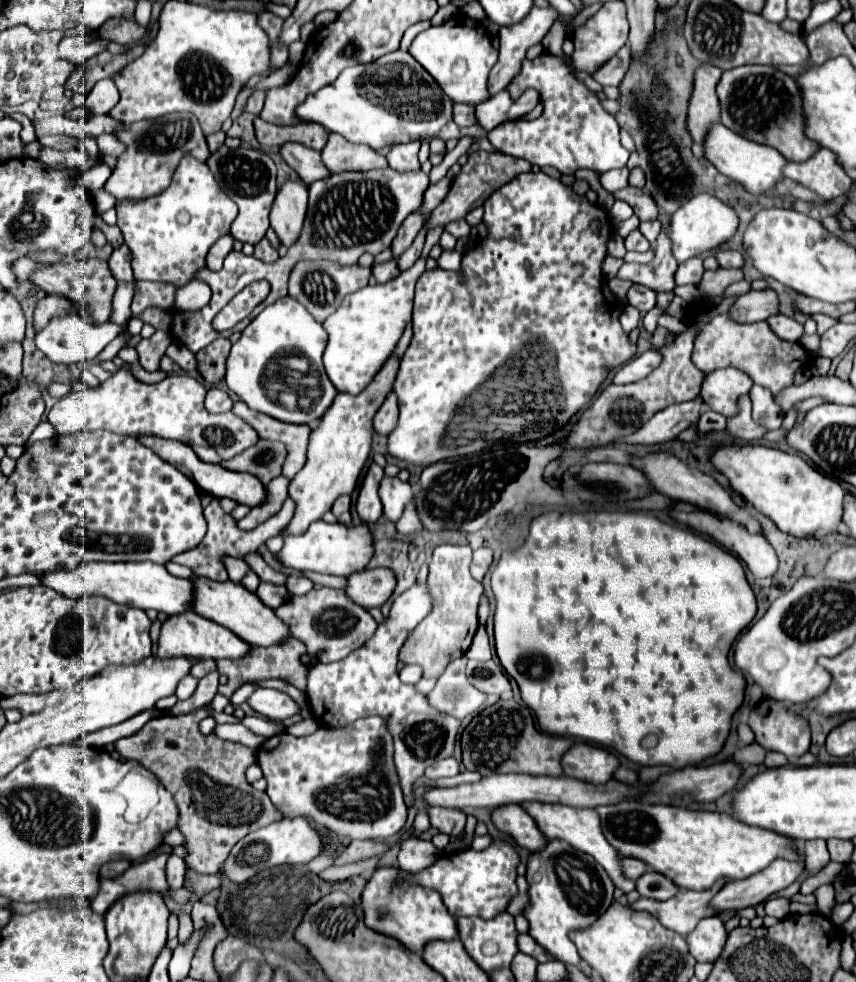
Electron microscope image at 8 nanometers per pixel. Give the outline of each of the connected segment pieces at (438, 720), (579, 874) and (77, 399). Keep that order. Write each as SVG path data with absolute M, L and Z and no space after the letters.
M417 582L393 602L389 618L377 628L375 636L365 646L339 662L311 666L305 690L313 718L321 728L347 726L367 716L381 716L385 720L387 730L393 736L393 762L407 806L411 804L413 782L433 762L449 758L461 734L461 720L431 708L431 704L427 704L427 696L421 694L415 684L405 684L399 678L399 650L407 632L411 632L427 616L427 612L431 612L431 592L427 582Z
M551 840L545 850L533 852L529 858L527 882L531 904L523 916L531 924L529 934L557 962L579 966L581 956L569 934L589 928L613 904L613 882L607 872L585 852L571 848L563 840Z
M119 370L99 388L71 392L49 410L47 420L55 426L59 436L75 434L79 430L111 430L127 436L157 436L177 440L195 450L203 462L223 462L257 444L259 436L253 426L233 412L211 414L205 408L205 386L189 374L171 374L157 384L143 384L129 372Z

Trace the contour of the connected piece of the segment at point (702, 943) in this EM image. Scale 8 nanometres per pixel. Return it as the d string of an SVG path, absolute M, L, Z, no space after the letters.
M709 916L699 920L693 932L685 936L689 952L697 962L715 962L725 944L727 932L719 916Z

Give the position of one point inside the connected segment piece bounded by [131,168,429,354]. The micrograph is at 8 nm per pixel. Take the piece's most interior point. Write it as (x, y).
(350, 213)

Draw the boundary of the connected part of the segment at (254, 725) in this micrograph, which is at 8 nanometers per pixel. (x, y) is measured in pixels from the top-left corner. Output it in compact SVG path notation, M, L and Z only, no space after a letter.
M245 716L241 720L241 724L245 724L253 734L259 734L259 736L265 736L265 738L271 738L271 736L281 732L281 728L275 726L271 720L263 720L263 718L257 718L257 716Z

